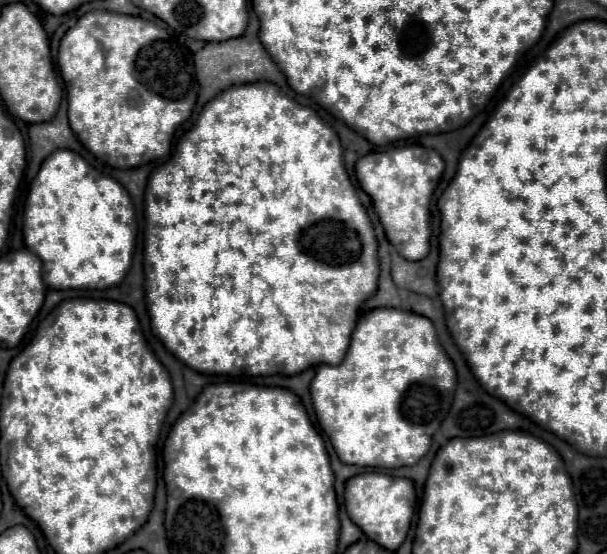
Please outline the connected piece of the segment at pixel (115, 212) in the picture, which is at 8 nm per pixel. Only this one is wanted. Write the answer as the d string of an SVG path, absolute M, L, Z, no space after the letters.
M59 149L41 163L27 195L23 239L27 249L43 261L43 283L49 289L107 289L121 283L131 265L133 225L135 213L127 191L111 177L99 175L81 155Z

